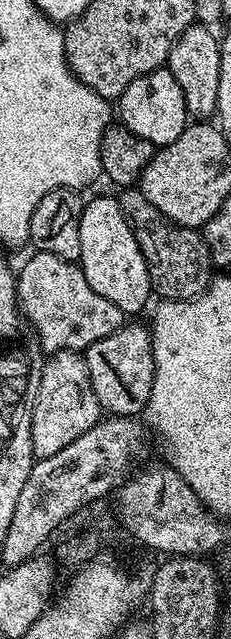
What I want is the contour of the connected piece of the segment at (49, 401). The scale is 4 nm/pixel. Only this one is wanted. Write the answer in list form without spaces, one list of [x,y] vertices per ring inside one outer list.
[[[77,351],[53,352],[42,364],[40,389],[36,393],[32,413],[32,449],[35,456],[43,459],[52,457],[52,453],[60,453],[60,449],[76,441],[80,433],[88,433],[99,418],[100,408],[88,377],[85,358]]]

